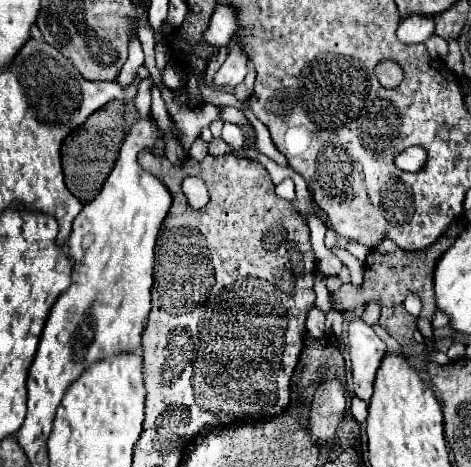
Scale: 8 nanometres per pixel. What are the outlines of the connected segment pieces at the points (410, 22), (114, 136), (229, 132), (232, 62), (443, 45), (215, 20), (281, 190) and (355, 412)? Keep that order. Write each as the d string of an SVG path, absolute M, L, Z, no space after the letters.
M407 15L407 19L403 19L399 29L397 29L397 37L401 43L407 43L407 45L423 43L431 31L433 31L433 19L431 17Z
M113 99L99 111L95 111L79 129L75 129L61 147L61 159L63 159L63 173L65 173L65 185L69 191L85 205L89 203L99 189L103 187L105 179L109 177L119 149L121 141L125 137L125 105L119 99Z
M225 123L223 125L223 139L231 145L231 147L243 147L243 133L241 133L241 129L237 127L237 125L233 125L233 123Z
M233 43L231 55L227 61L219 67L219 71L213 77L215 87L237 87L247 75L247 55L241 51L239 43Z
M433 34L424 44L432 59L445 60L447 57L447 42L438 35Z
M217 5L215 13L211 15L209 27L203 31L205 45L211 43L213 47L221 47L231 43L235 35L235 25L237 25L237 19L235 19L235 13L229 9L229 5Z
M285 179L277 185L275 188L275 192L281 199L287 199L287 201L295 201L295 185L293 185L293 181L291 179Z
M353 395L353 399L351 399L351 415L353 415L353 419L363 423L367 419L367 409L369 409L369 403L365 403L363 399Z

